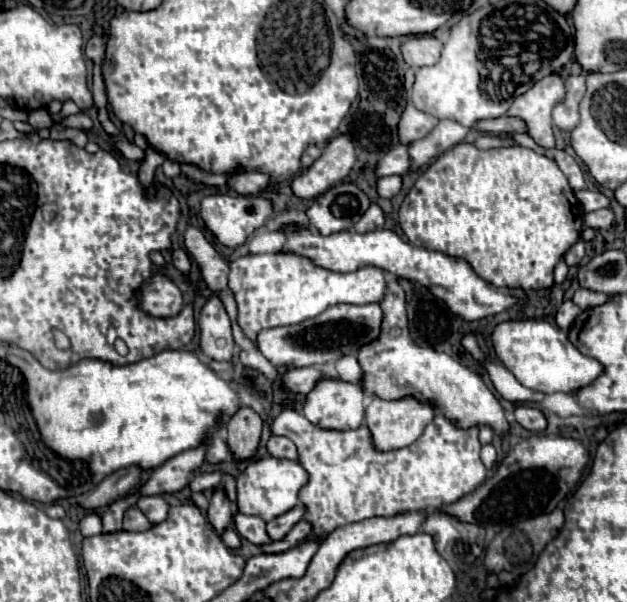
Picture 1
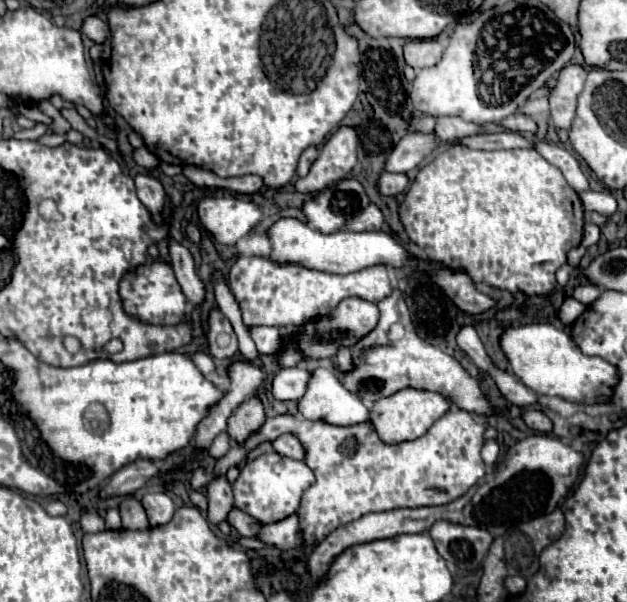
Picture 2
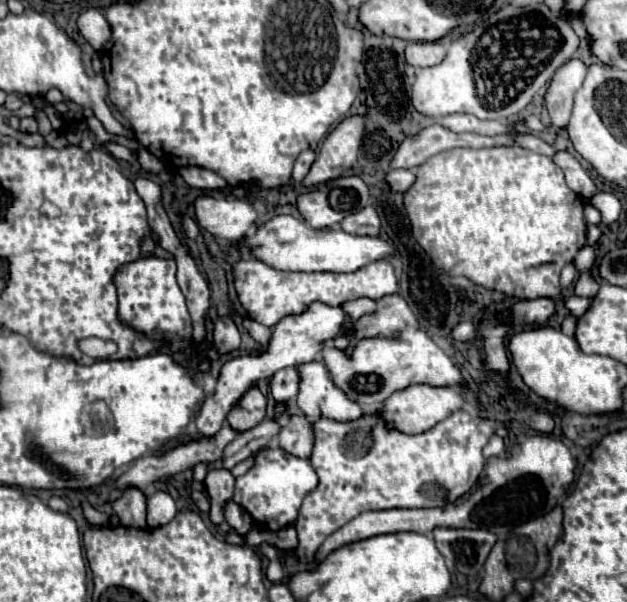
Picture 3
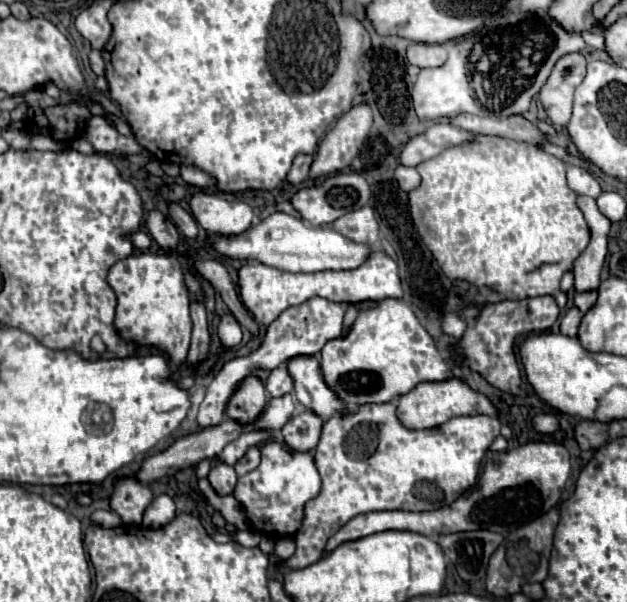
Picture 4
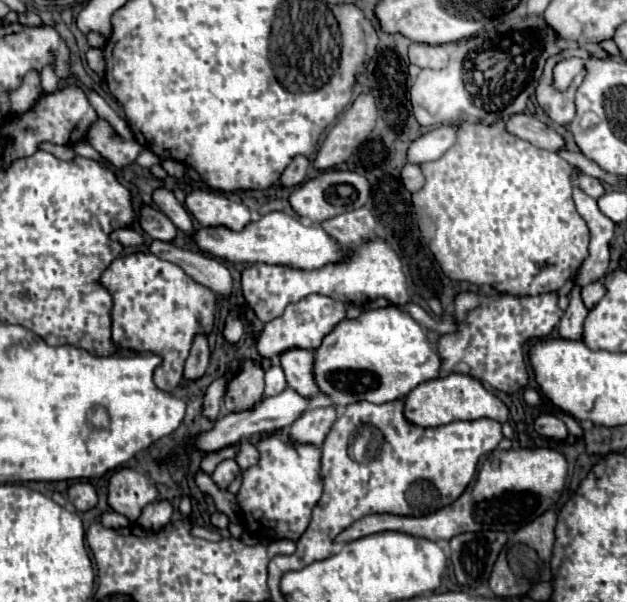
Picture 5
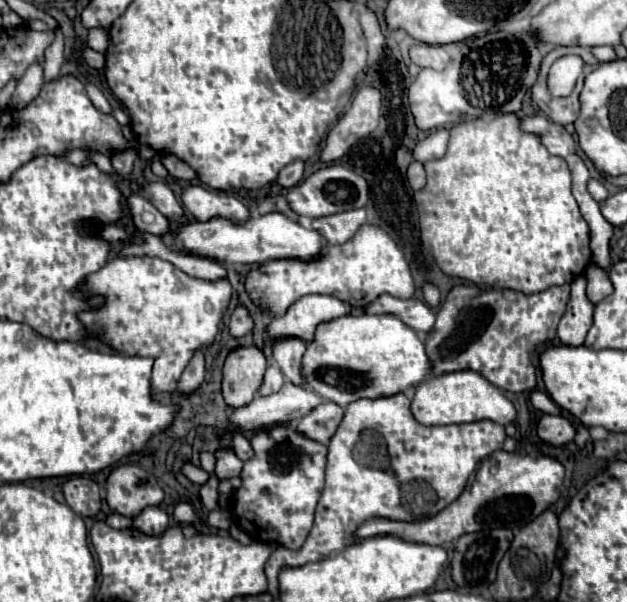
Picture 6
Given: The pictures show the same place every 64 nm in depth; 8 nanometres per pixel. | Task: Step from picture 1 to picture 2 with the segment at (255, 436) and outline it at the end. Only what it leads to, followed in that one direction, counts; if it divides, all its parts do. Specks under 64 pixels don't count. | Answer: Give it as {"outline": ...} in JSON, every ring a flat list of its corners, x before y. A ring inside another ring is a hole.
{"outline":[[258,398,242,402,228,418,228,434,234,442,244,444,252,434,256,434,264,424,264,408]]}

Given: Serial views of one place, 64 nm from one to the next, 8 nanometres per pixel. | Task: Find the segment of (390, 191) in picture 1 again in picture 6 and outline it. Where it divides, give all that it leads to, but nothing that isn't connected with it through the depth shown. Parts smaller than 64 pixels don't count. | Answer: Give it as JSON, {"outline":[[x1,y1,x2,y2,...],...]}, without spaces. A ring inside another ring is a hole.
{"outline":[[412,162,408,166,408,172,406,172,406,178,408,178,408,184,412,190,422,190,424,184,426,184,426,174,424,174,424,168,420,162]]}

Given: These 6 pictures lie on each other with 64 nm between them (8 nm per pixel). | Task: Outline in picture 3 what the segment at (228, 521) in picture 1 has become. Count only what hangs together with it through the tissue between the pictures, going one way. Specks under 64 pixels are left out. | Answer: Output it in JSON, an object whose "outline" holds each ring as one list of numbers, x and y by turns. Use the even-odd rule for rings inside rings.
{"outline":[[212,470,204,484,210,498,210,520,212,524,220,524,224,522,224,506,234,494,234,476,228,470]]}

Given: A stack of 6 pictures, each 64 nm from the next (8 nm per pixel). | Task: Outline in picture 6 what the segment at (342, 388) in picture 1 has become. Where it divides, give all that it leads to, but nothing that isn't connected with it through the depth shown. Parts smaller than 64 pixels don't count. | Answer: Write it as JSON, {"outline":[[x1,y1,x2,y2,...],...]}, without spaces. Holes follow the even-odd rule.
{"outline":[[288,338,288,342,276,342,272,348,272,354,284,372,286,380,300,386,304,384,304,372,302,372,302,356,306,352,306,342,300,342,298,338]]}

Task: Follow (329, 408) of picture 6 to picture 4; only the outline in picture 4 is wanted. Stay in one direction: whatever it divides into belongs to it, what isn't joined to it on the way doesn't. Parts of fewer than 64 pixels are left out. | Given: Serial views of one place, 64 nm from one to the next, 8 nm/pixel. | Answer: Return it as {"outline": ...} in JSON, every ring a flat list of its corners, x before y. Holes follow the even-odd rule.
{"outline":[[302,412,292,416,282,428,284,444,296,452,312,452,320,438,322,420,312,412]]}

